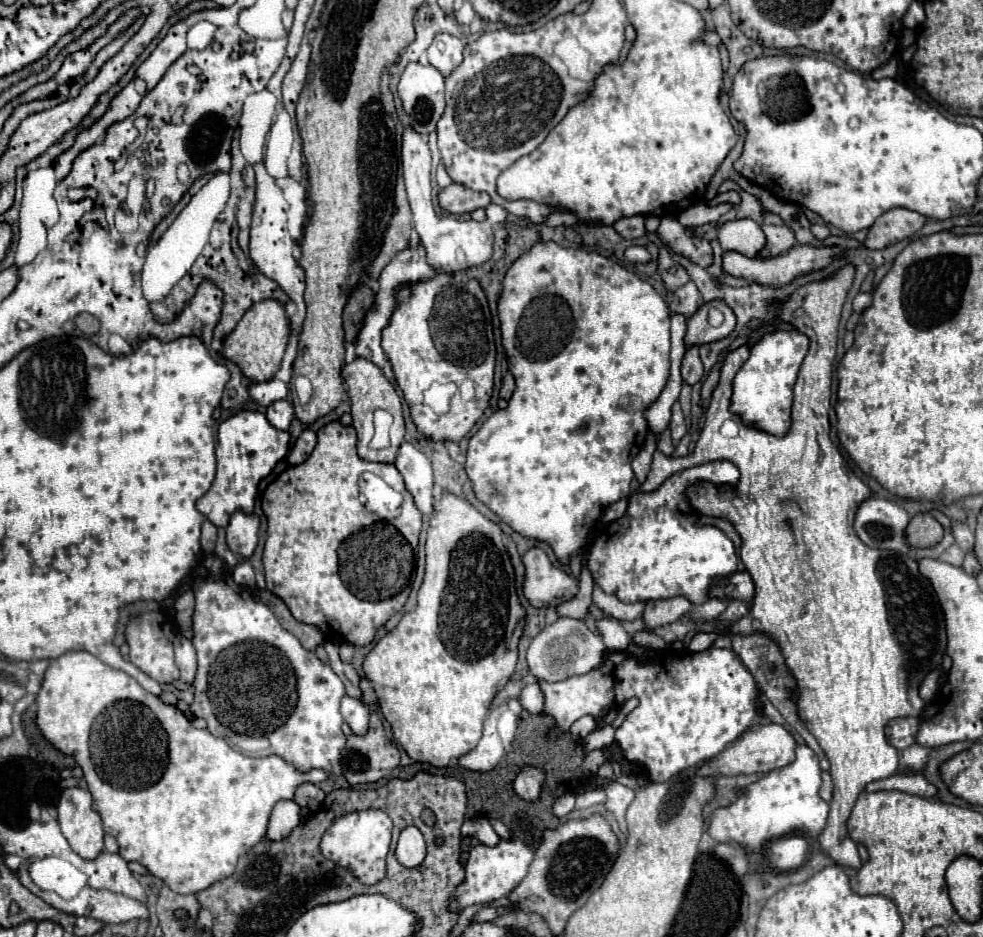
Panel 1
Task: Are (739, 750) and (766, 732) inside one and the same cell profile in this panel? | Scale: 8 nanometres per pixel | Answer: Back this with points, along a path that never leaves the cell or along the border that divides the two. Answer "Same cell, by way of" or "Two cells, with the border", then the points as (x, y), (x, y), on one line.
Same cell, by way of (741, 747)

